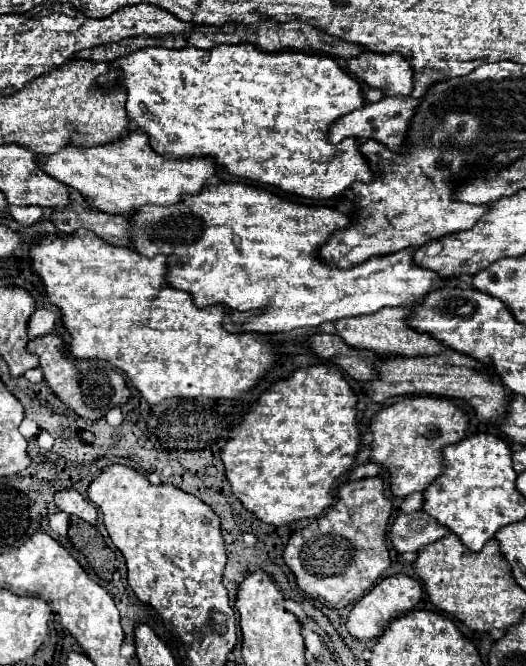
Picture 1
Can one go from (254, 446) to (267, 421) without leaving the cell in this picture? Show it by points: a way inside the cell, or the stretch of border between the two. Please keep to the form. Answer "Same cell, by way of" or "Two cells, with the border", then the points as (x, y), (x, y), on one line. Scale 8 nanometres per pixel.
Same cell, by way of (256, 442), (256, 435)

